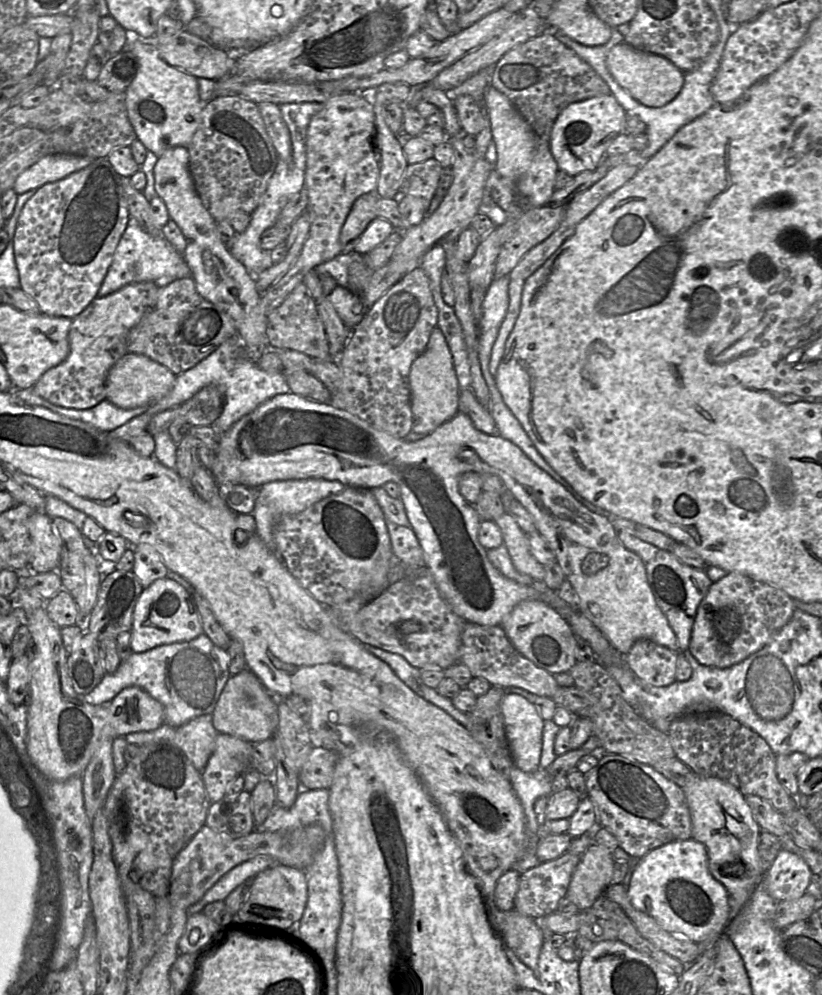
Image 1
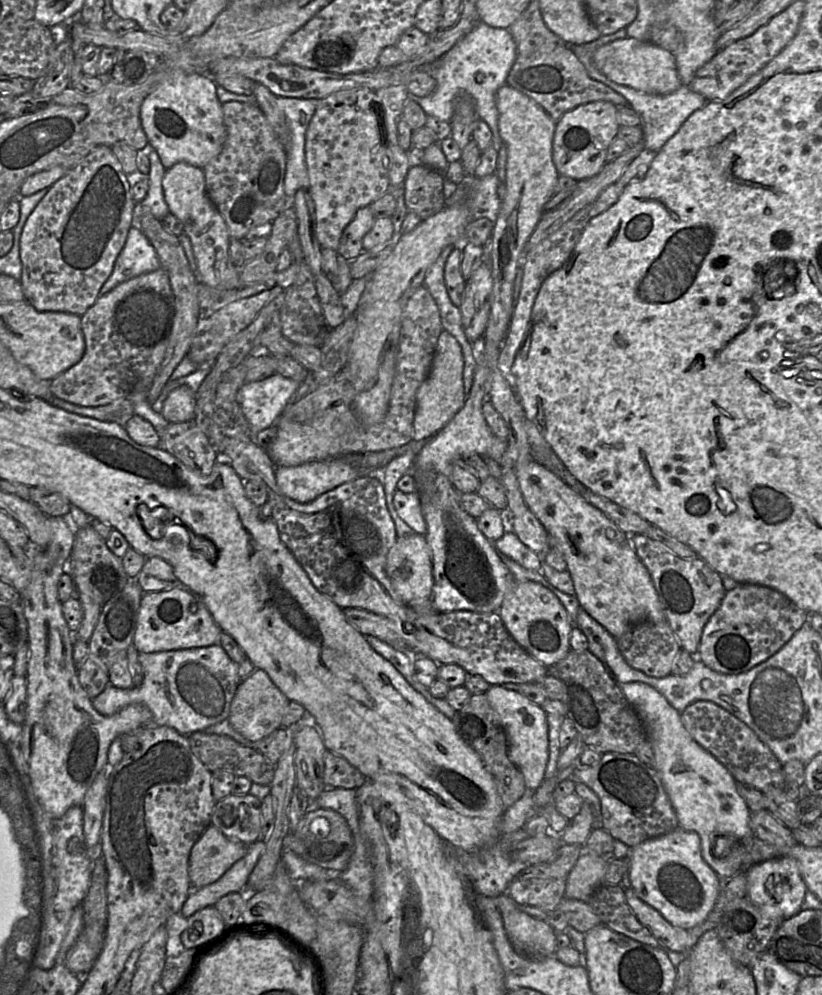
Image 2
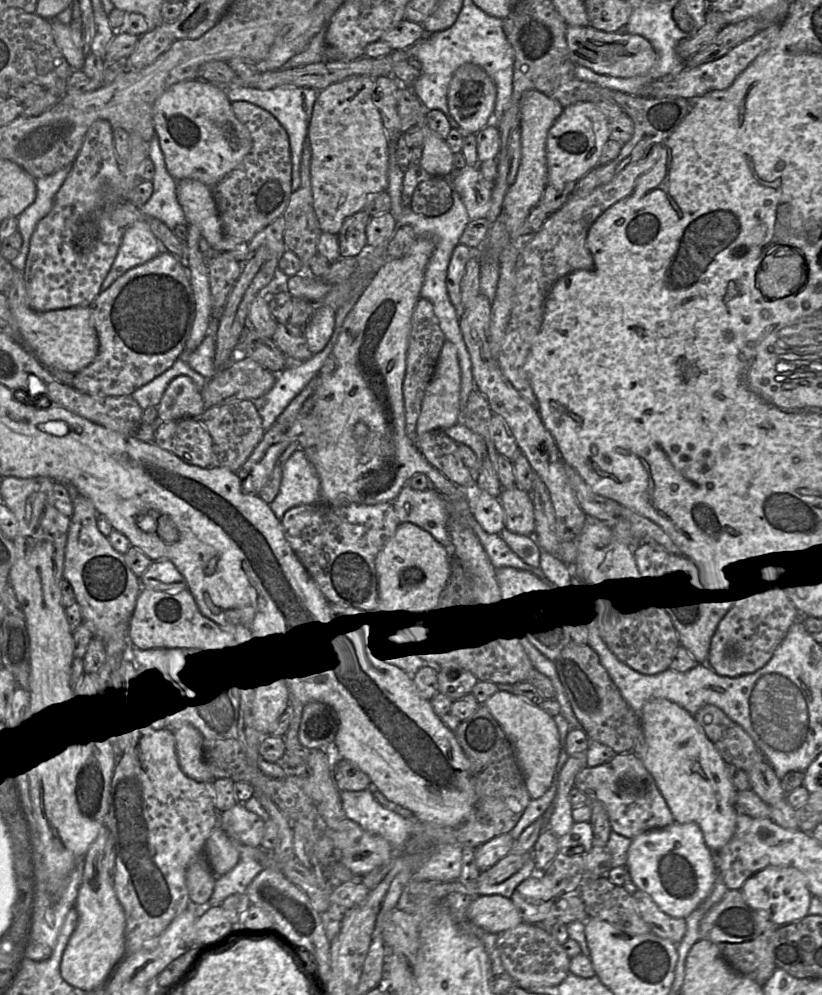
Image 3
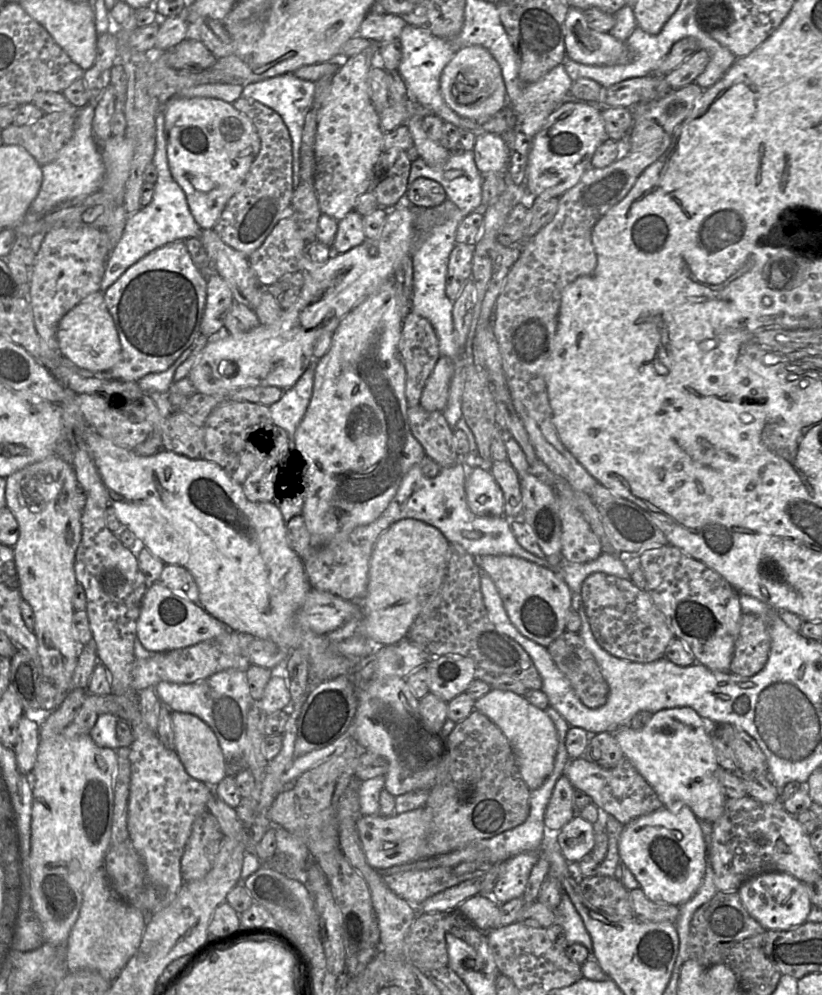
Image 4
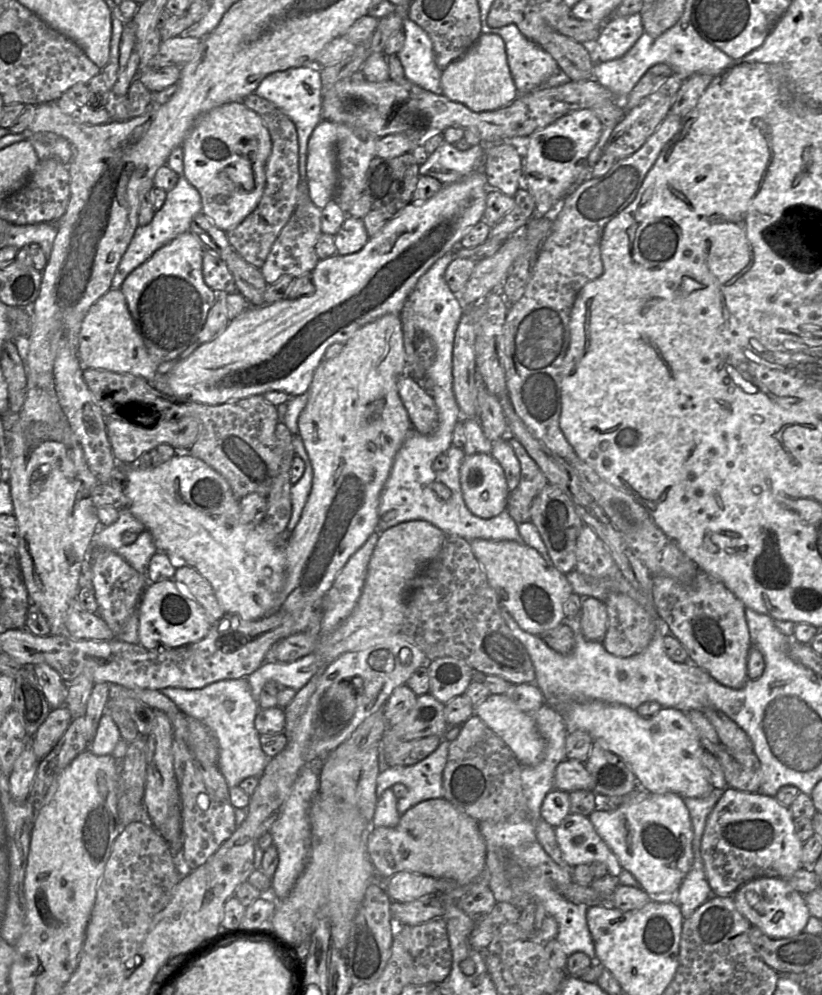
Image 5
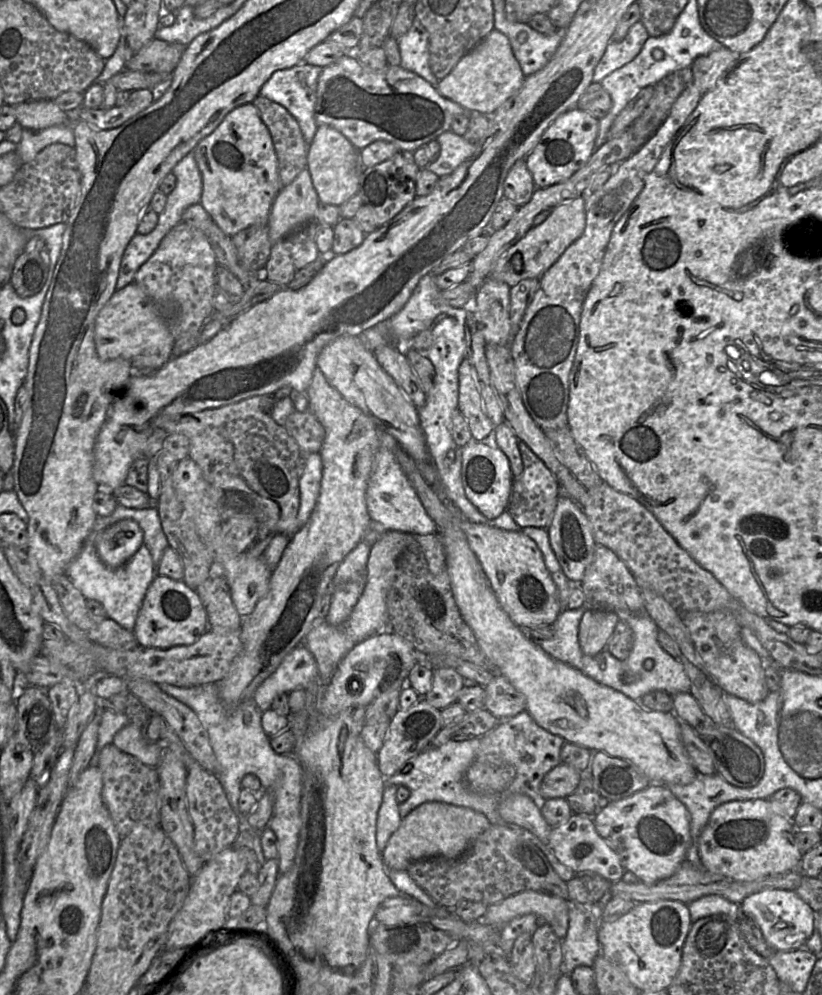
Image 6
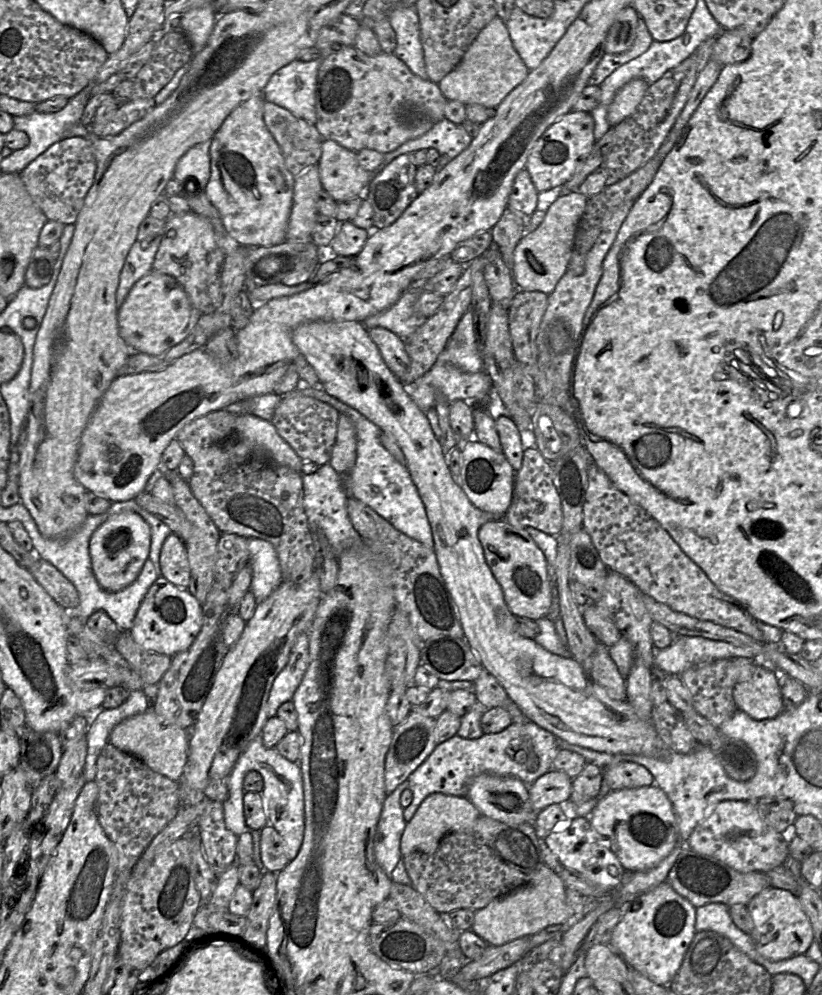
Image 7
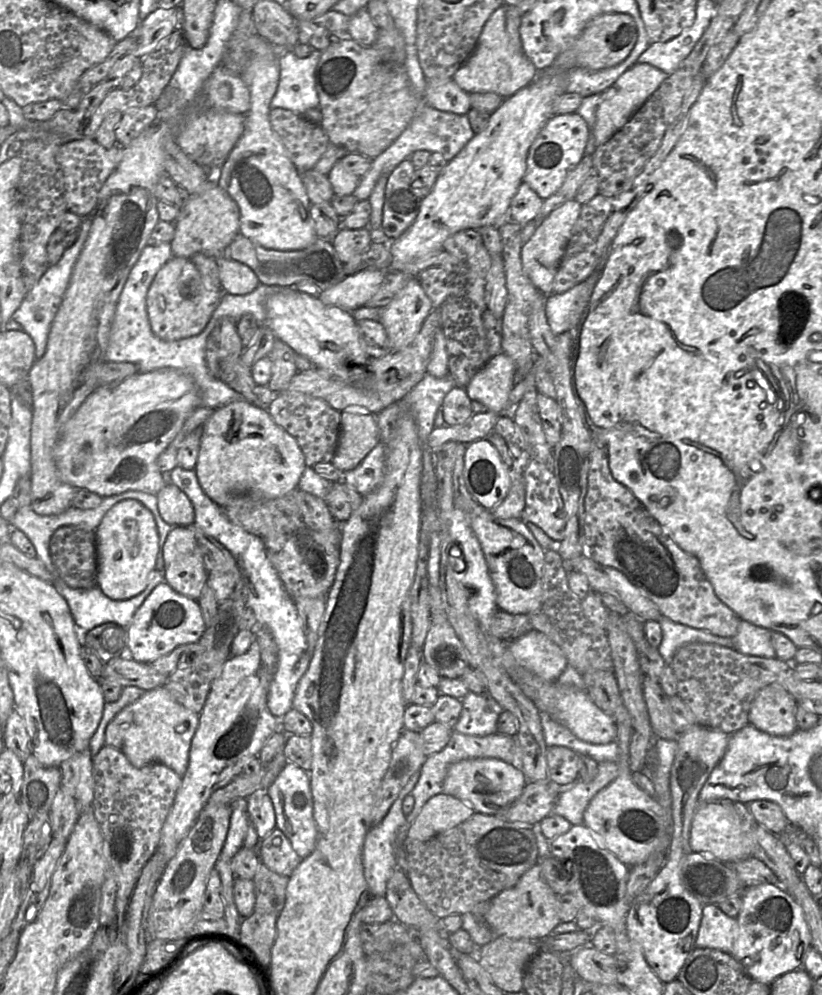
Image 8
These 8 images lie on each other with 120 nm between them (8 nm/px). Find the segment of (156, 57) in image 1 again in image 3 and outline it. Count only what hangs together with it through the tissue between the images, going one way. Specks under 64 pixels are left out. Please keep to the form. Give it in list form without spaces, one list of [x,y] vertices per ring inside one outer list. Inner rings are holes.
[[[190,79],[169,87],[156,101],[154,129],[168,172],[176,180],[198,180],[213,187],[250,152],[249,130],[234,114],[226,91],[204,79]]]

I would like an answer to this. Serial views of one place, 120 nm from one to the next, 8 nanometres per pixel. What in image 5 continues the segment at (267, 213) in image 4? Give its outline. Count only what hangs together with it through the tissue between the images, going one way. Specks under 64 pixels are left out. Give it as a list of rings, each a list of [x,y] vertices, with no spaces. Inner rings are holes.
[[[255,94],[246,96],[241,102],[261,117],[269,131],[272,147],[265,167],[265,189],[259,204],[240,224],[227,231],[226,235],[233,249],[247,263],[260,270],[272,245],[298,204],[298,135],[291,119],[272,102]]]

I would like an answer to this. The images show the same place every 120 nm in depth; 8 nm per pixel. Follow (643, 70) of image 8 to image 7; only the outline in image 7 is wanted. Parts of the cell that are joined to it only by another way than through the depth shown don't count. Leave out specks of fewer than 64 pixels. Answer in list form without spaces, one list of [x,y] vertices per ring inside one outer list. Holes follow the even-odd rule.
[[[636,78],[629,81],[617,92],[608,107],[607,119],[610,126],[620,124],[637,110],[649,85],[644,79]]]

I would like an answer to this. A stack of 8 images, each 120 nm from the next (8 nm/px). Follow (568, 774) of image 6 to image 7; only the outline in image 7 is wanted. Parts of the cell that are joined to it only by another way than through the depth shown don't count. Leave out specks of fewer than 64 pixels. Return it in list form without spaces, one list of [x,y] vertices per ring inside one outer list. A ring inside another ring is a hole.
[[[551,770],[528,786],[530,802],[539,813],[551,804],[566,804],[572,794],[573,779],[563,771]]]

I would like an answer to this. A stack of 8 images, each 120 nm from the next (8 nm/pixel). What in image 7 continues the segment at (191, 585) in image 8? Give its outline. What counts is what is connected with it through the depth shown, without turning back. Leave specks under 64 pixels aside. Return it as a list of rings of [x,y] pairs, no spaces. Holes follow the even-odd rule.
[[[171,533],[160,552],[160,568],[164,578],[173,585],[188,589],[191,577],[190,564],[185,542]]]

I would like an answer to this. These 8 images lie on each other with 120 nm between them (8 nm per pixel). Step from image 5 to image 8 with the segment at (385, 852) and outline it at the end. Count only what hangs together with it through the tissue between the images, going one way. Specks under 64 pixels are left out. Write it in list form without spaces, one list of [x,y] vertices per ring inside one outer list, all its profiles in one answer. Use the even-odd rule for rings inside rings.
[[[451,795],[430,798],[408,828],[407,838],[427,841],[451,830],[477,813],[469,804]]]

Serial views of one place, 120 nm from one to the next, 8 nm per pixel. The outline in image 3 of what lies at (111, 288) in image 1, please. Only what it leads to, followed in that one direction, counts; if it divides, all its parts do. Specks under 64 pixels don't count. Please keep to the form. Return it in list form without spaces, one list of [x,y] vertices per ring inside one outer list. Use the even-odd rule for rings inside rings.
[[[134,223],[124,229],[122,241],[110,271],[101,285],[101,292],[130,269],[144,264],[164,249],[146,223]]]

